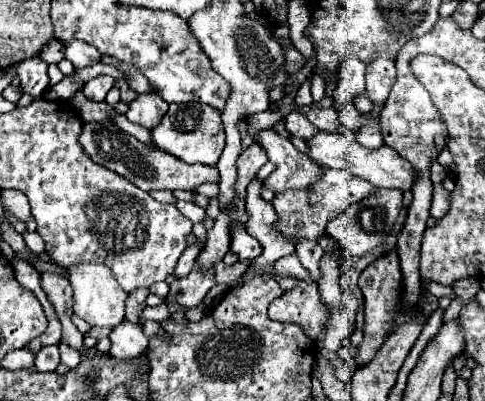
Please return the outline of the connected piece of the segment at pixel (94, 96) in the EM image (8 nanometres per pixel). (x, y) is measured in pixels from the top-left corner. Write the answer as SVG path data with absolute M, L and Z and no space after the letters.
M99 75L99 77L95 77L95 79L91 79L91 81L85 83L83 93L85 93L85 97L91 99L91 101L105 101L105 95L107 95L109 89L113 87L113 83L115 83L113 77Z

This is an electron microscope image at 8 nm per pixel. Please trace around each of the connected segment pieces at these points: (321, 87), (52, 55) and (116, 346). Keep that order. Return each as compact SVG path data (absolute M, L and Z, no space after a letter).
M313 73L311 79L309 79L309 83L311 83L311 95L315 97L313 101L315 101L315 103L321 101L321 99L325 97L325 81L323 81L317 73Z
M51 41L51 43L47 43L43 49L41 49L41 53L39 53L39 57L45 61L45 63L59 63L65 55L65 47L63 47L63 43L59 43L59 41Z
M123 321L121 325L117 325L109 339L111 339L109 355L117 361L141 359L147 351L147 345L149 345L143 329L135 323L129 323L129 321Z

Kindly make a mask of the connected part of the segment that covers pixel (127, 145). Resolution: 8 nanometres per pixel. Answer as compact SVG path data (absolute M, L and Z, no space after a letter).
M111 121L83 123L79 143L85 149L85 153L97 165L103 165L103 167L119 173L121 177L133 181L133 185L137 185L143 191L153 191L153 189L165 189L165 191L187 189L187 191L193 191L197 185L207 183L207 181L219 183L219 173L217 173L215 167L189 165L189 163L185 163L185 161L181 161L177 157L171 157L169 153L165 153L165 151L161 151L157 147L149 147L149 145L141 143L139 139L123 133Z

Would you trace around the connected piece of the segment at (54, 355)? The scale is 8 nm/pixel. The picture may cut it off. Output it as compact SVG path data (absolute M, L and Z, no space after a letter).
M57 345L43 347L35 357L35 367L41 371L55 371L57 365L59 365L59 347Z

